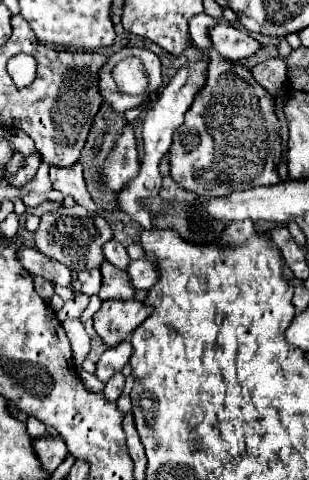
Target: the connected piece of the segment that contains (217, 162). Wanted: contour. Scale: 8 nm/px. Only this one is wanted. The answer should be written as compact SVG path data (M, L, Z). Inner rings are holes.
M215 50L209 52L209 58L211 64L207 72L207 82L197 92L191 108L185 112L185 122L181 124L181 128L177 128L173 136L173 146L169 150L173 180L177 180L177 184L195 192L197 196L211 198L229 196L235 190L279 184L281 178L277 174L277 164L281 158L281 138L277 132L279 120L275 116L273 96L253 80L249 68L227 62L225 58L217 56Z

